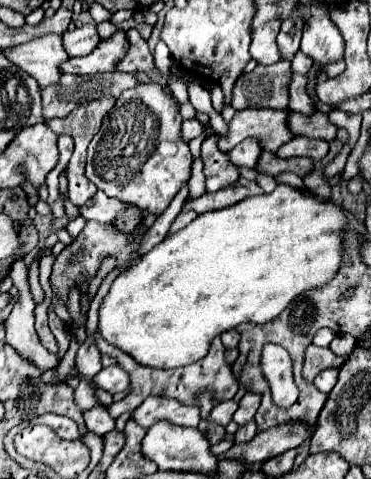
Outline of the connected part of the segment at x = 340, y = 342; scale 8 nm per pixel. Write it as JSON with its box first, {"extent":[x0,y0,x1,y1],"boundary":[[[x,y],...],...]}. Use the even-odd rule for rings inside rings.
{"extent":[329,334,355,358],"boundary":[[[339,334],[339,336],[333,338],[329,348],[331,348],[333,354],[349,358],[353,354],[353,350],[355,350],[355,338],[351,334]]]}

